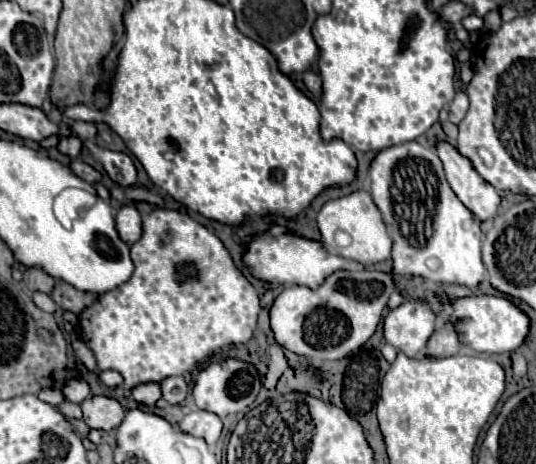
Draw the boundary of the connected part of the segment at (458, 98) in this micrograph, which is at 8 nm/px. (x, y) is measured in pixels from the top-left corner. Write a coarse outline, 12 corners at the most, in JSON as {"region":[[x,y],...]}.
{"region":[[457,92],[449,106],[449,120],[459,124],[469,108],[465,92]]}

